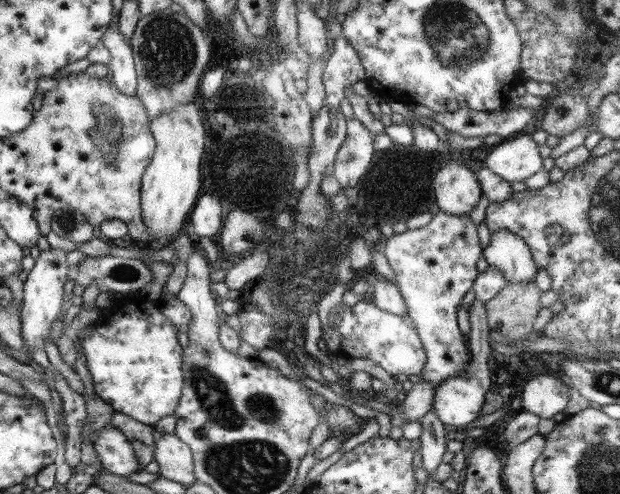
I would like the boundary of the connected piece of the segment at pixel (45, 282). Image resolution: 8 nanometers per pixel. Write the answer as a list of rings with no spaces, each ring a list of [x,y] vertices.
[[[45,250],[35,258],[33,268],[25,274],[23,282],[22,308],[20,310],[20,334],[24,345],[31,352],[33,348],[43,348],[43,341],[48,337],[51,322],[59,316],[62,304],[63,285],[68,272],[65,252],[61,250]]]

